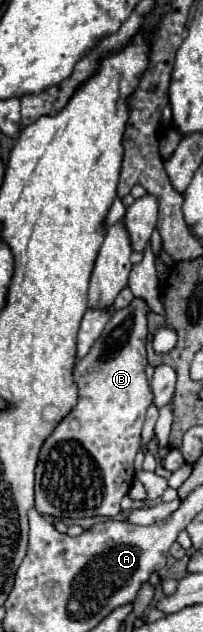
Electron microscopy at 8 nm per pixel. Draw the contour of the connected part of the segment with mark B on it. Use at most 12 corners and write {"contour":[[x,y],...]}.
{"contour":[[148,304],[76,362],[36,466],[42,516],[112,518],[152,390]]}

